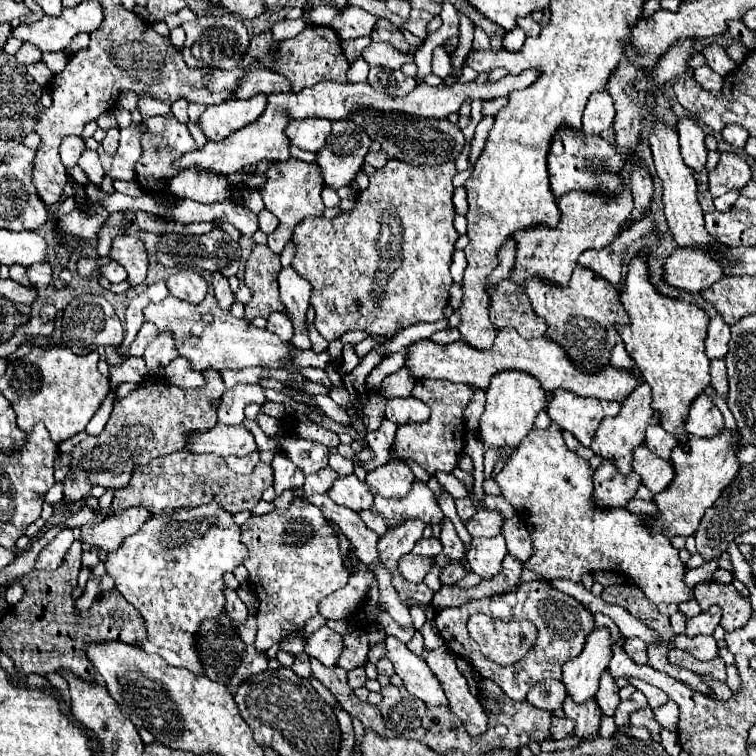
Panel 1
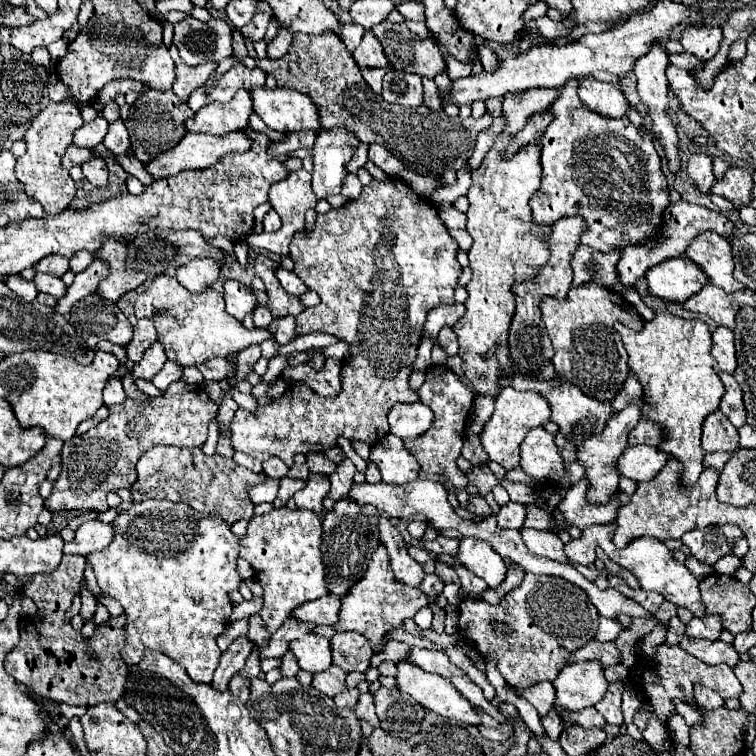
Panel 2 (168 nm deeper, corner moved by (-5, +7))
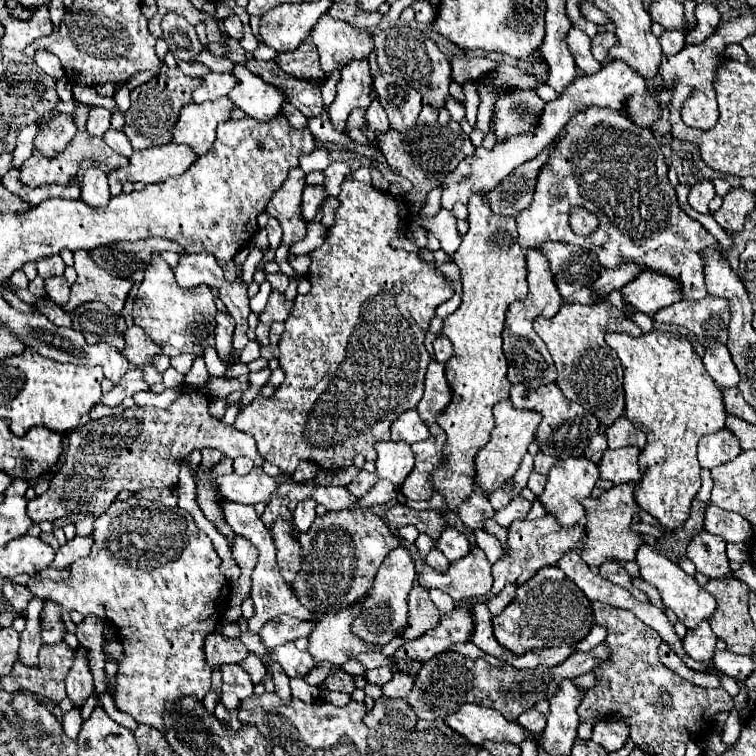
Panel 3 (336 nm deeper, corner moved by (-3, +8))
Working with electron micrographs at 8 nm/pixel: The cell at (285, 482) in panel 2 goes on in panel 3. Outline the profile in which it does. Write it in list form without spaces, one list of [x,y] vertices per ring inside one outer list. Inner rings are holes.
[[[273,495],[265,507],[265,515],[261,515],[263,523],[269,527],[277,517],[283,517],[285,521],[293,523],[293,515],[287,505],[289,505],[289,499],[285,499],[285,495]]]

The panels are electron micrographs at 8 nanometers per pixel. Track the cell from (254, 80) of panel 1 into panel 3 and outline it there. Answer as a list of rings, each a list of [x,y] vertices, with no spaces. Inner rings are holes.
[[[213,71],[193,91],[193,101],[203,103],[203,101],[215,101],[219,97],[225,97],[235,87],[235,83],[237,83],[237,77],[233,73],[215,73]]]

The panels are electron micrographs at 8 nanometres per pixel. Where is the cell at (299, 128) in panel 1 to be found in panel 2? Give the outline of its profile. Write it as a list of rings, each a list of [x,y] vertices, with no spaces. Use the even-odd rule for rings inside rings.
[[[253,88],[251,90],[253,100],[253,112],[271,128],[277,132],[293,132],[293,130],[319,130],[319,114],[315,104],[301,92],[293,88]]]

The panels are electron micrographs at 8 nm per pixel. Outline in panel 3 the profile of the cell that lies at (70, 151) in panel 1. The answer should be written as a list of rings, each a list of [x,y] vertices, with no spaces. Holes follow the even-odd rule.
[[[95,107],[89,111],[89,119],[87,119],[87,133],[93,137],[103,137],[103,133],[111,127],[109,123],[111,119],[111,111],[107,111],[105,107]]]

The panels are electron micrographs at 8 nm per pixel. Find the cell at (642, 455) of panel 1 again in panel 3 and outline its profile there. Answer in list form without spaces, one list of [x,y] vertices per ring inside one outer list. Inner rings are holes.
[[[639,447],[607,449],[599,463],[601,479],[609,479],[615,485],[621,485],[627,481],[639,481],[641,479],[639,453],[641,453]]]

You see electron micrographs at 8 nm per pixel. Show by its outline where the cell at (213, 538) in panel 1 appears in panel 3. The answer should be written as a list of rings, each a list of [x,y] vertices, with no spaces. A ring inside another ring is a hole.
[[[135,497],[115,501],[105,515],[97,517],[93,539],[95,543],[91,553],[71,565],[71,579],[37,581],[31,577],[25,587],[41,599],[61,603],[65,617],[75,609],[83,615],[91,613],[117,625],[123,645],[123,659],[119,661],[117,685],[113,693],[115,705],[137,723],[163,731],[161,717],[167,701],[177,701],[181,695],[197,695],[197,699],[203,699],[211,689],[211,667],[207,665],[203,647],[207,635],[219,627],[225,613],[221,591],[227,585],[227,579],[221,573],[221,557],[215,553],[211,539],[195,525],[187,511]]]

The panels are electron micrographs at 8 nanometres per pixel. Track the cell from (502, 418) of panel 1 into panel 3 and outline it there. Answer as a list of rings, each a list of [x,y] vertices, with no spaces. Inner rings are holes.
[[[503,399],[501,403],[497,403],[493,407],[493,415],[495,415],[495,429],[491,431],[491,439],[475,457],[477,485],[487,493],[499,489],[499,485],[505,479],[515,475],[523,455],[527,453],[529,443],[533,441],[533,433],[541,423],[541,415],[537,415],[537,411],[517,411],[513,403],[509,403],[509,399]]]

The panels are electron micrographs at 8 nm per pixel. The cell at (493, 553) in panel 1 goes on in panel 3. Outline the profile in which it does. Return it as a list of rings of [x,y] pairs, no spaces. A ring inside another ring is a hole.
[[[477,545],[471,547],[465,559],[453,561],[449,565],[449,571],[445,573],[425,565],[423,571],[417,575],[417,581],[427,589],[441,589],[443,593],[451,595],[453,601],[487,595],[493,587],[491,563]]]

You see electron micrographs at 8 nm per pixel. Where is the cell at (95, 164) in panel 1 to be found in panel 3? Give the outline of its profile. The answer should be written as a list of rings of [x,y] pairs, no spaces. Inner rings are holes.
[[[87,167],[83,173],[83,183],[81,183],[81,199],[87,205],[101,207],[109,203],[109,183],[107,175],[99,167]]]

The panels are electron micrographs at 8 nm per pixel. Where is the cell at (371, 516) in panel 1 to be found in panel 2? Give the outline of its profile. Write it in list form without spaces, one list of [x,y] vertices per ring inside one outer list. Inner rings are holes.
[[[379,518],[379,530],[381,530],[381,540],[383,546],[387,548],[389,560],[391,560],[391,570],[395,574],[395,580],[407,586],[419,586],[423,580],[423,568],[407,554],[405,542],[401,534],[395,530],[389,518]]]

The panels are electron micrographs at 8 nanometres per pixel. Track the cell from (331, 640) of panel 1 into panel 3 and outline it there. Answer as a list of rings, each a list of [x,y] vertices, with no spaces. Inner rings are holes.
[[[289,641],[281,647],[275,647],[273,655],[289,677],[305,677],[315,667],[313,657],[307,651],[299,651],[293,641]]]

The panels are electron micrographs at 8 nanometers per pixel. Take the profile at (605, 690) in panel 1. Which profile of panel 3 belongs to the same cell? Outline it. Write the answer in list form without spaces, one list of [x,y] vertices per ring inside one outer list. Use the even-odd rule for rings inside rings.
[[[597,719],[597,723],[593,725],[591,739],[597,745],[601,745],[607,753],[611,753],[623,747],[627,735],[629,735],[629,729],[625,727],[625,723],[621,723],[621,719],[617,719],[615,723],[609,723],[609,719]]]

